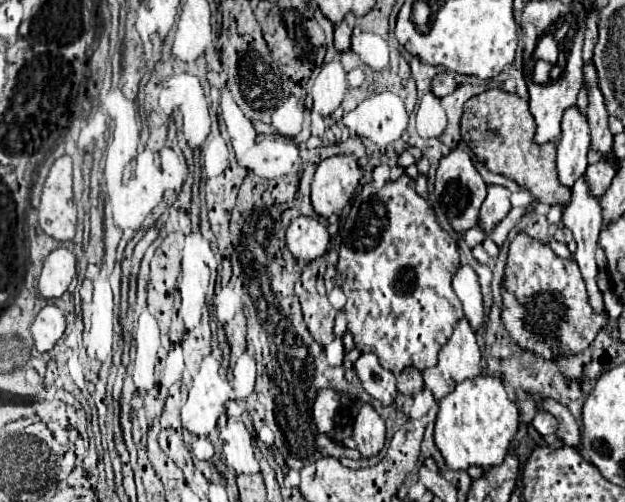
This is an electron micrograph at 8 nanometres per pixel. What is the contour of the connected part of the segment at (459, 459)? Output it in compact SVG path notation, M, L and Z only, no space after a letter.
M476 376L460 382L452 394L440 400L434 442L450 470L466 470L470 466L490 468L504 462L510 442L518 432L518 408L508 398L506 388L494 376Z

